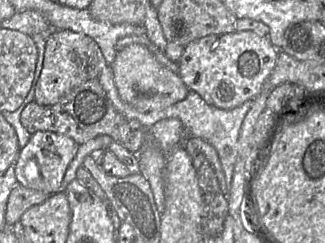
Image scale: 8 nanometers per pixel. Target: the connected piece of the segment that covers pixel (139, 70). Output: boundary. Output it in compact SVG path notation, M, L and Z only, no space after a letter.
M132 43L121 48L110 64L120 99L138 112L162 110L186 98L190 90L178 73L157 61L148 48Z

